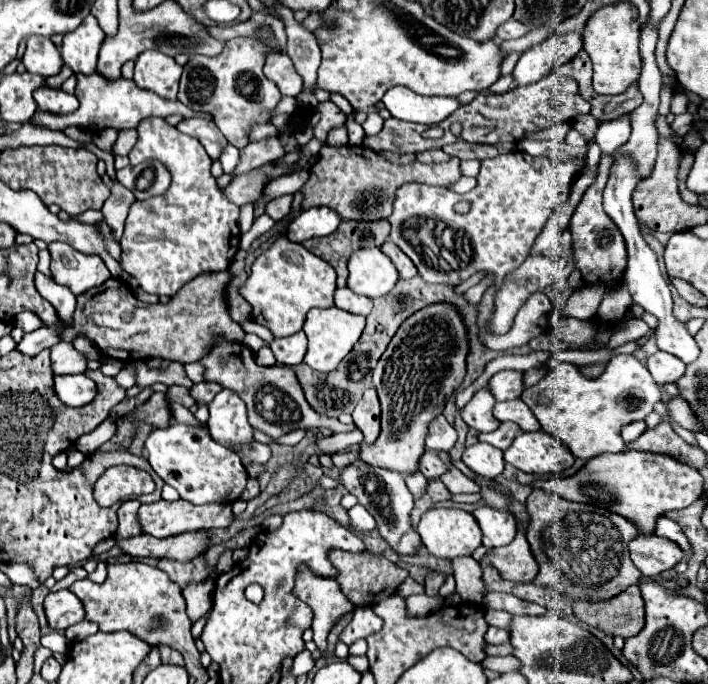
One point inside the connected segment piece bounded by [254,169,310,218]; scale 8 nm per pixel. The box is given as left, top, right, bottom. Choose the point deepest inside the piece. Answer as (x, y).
(289, 184)

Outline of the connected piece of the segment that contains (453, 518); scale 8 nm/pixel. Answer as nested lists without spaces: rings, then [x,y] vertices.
[[[429,509],[421,517],[417,533],[427,551],[443,559],[471,555],[481,545],[477,521],[463,509]]]

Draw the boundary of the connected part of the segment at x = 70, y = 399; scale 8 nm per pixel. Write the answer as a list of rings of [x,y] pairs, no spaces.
[[[59,375],[55,377],[55,393],[67,407],[83,407],[93,401],[97,387],[87,375]]]

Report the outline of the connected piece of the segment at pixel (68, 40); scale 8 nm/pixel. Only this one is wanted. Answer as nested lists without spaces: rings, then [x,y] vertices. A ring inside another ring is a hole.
[[[87,15],[75,31],[63,35],[63,61],[73,69],[73,73],[93,73],[103,39],[105,33],[99,27],[97,19],[93,15]]]

